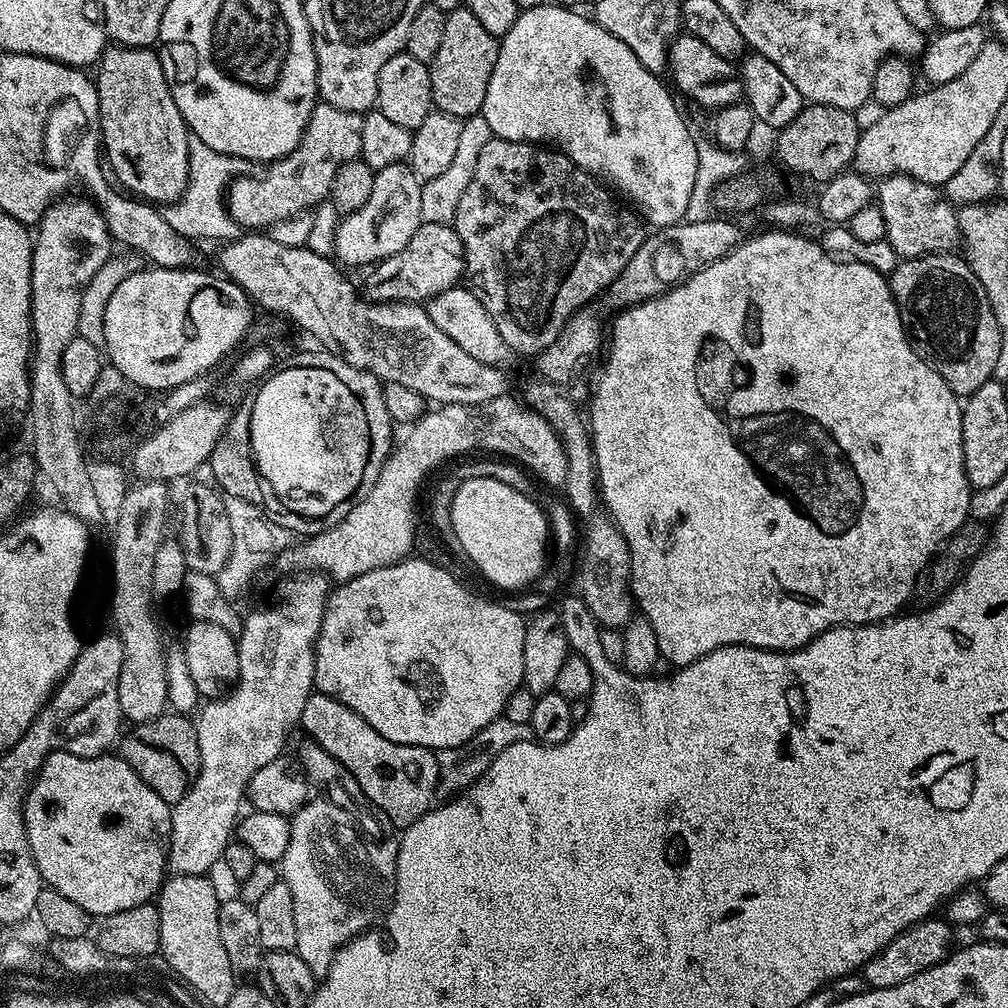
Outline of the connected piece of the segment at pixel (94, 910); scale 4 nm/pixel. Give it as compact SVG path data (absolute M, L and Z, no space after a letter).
M52 752L44 760L39 772L36 773L27 796L24 797L24 825L26 838L30 842L30 850L34 862L40 871L41 881L47 887L58 890L58 894L70 898L82 910L88 912L89 917L103 918L110 914L118 914L118 910L130 910L130 906L142 906L149 903L159 893L160 885L166 879L168 867L168 837L172 835L172 808L138 774L128 765L119 754L105 754L103 756L75 756L69 752Z

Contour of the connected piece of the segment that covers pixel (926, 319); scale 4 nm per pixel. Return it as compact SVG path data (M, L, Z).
M931 252L917 260L900 260L888 276L888 285L894 302L900 308L900 316L906 322L911 321L911 304L916 300L916 325L911 325L910 332L914 337L912 348L940 375L942 382L958 398L966 398L978 390L987 380L993 379L999 354L999 326L991 309L990 299L986 296L982 282L975 277L974 270L964 258L952 252Z

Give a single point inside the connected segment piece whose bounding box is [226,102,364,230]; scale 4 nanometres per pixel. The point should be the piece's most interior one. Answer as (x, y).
(303, 178)

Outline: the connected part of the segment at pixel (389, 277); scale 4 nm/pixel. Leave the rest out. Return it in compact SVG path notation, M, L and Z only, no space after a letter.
M423 222L414 230L414 238L398 250L398 254L390 254L390 258L381 260L371 269L368 276L367 299L374 304L390 302L427 302L433 296L442 294L442 290L450 290L461 283L464 271L464 247L462 238L458 238L452 224Z

